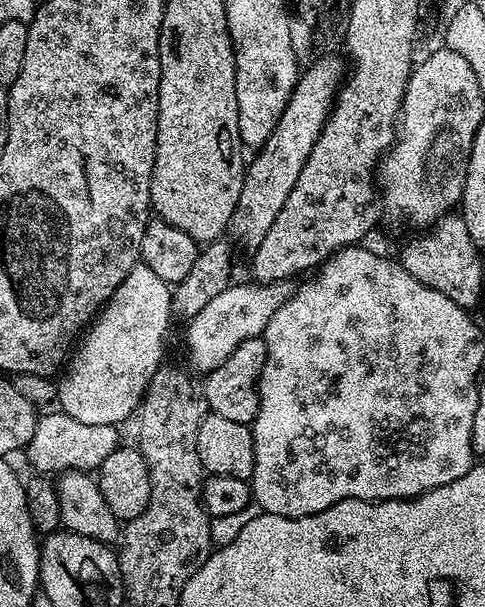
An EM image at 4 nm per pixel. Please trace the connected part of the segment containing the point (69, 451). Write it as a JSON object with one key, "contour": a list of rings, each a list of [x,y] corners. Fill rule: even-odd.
{"contour":[[[63,412],[41,413],[36,419],[34,436],[26,447],[28,462],[44,476],[56,476],[66,470],[99,471],[101,464],[121,445],[120,430],[106,424],[82,424]]]}

